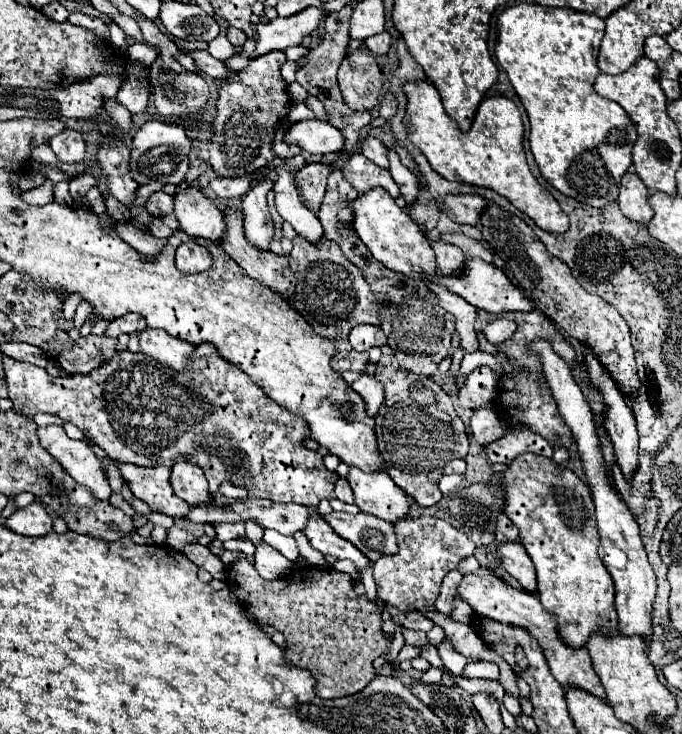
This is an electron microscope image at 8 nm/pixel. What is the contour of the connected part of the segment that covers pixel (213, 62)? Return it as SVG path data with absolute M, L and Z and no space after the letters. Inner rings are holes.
M203 49L203 51L191 51L191 57L195 59L197 67L199 67L205 75L209 75L209 77L213 77L213 79L227 81L231 75L235 75L223 61L211 57L211 53L209 53L207 49Z

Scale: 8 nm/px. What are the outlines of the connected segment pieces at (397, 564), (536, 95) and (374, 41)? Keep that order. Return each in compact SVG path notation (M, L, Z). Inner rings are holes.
M419 517L403 519L395 525L399 551L395 555L383 555L373 565L373 577L377 583L379 599L399 609L401 613L409 611L429 611L439 597L439 587L443 577L457 567L463 557L473 555L475 543L457 527L439 517Z
M519 3L507 7L499 15L497 27L499 37L495 45L495 57L507 71L509 81L529 115L529 145L545 181L563 195L591 207L605 207L607 203L617 201L619 181L631 165L631 149L635 145L637 131L621 105L603 99L593 91L593 81L599 75L597 51L605 35L605 21L601 17L571 9Z
M387 31L379 33L379 35L373 35L373 37L367 37L365 39L365 45L375 53L375 55L385 55L391 47L391 35Z

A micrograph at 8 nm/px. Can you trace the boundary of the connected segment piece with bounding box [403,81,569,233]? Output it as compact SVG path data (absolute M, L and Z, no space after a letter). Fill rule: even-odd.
M407 81L403 85L407 97L407 113L403 123L409 139L427 157L431 167L449 181L465 181L471 185L491 187L499 195L507 197L521 213L531 217L535 225L551 233L563 233L569 229L569 217L561 211L555 197L541 187L533 177L523 151L523 121L517 105L501 95L481 101L473 125L469 131L461 131L455 121L445 113L437 87L431 81Z

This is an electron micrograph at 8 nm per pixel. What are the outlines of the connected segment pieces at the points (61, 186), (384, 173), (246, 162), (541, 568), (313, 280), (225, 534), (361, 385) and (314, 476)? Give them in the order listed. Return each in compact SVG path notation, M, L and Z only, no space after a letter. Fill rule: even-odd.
M61 181L55 183L53 187L54 192L54 201L61 204L61 205L72 205L73 198L71 197L69 190L68 190L68 182Z
M361 153L351 155L349 163L343 167L343 175L347 177L347 181L359 191L363 193L363 189L371 189L375 185L381 185L383 189L389 191L389 195L397 197L399 195L399 185L393 181L391 173L375 163L371 163L367 157L363 157Z
M271 51L257 59L251 59L243 73L237 73L219 91L215 135L211 137L209 163L221 177L239 177L257 171L275 157L271 149L273 127L283 119L291 107L287 85L281 81L281 65L285 63L285 51Z
M523 453L517 457L517 465L516 458L507 465L501 473L505 491L503 513L519 527L519 541L535 563L541 605L555 613L563 641L571 647L583 647L587 637L597 631L617 631L615 587L597 555L599 533L589 489L571 469L563 469L549 460Z
M295 235L293 251L289 255L289 265L297 279L295 297L293 297L295 309L309 321L309 325L315 329L317 335L327 337L337 345L339 353L335 355L335 359L331 359L331 367L337 373L345 373L345 371L361 373L369 361L369 355L355 353L347 341L347 335L359 323L379 325L381 321L379 309L383 307L383 295L371 291L367 279L363 277L363 269L351 263L341 251L341 247L335 241L329 241L327 237L321 237L321 241L315 245L309 243L305 237ZM345 351L351 353L351 359L341 357L341 353Z
M215 523L215 539L219 539L221 543L229 541L229 539L239 539L245 537L245 523Z
M361 375L361 379L357 379L353 385L351 385L365 401L367 405L367 415L369 417L375 417L381 403L385 401L383 397L383 385L379 385L379 381L375 381L375 377L369 377L369 375Z
M211 343L197 345L195 357L191 359L191 369L187 369L187 373L175 373L165 365L151 361L145 353L131 351L121 351L115 355L111 365L103 365L103 369L97 369L87 377L51 377L45 369L15 361L11 357L3 357L3 367L8 397L15 407L27 407L29 419L41 411L57 415L63 421L71 421L85 433L89 441L105 449L111 459L121 463L151 467L171 465L173 459L195 461L201 469L205 469L209 491L215 497L215 503L233 503L233 499L227 499L217 489L225 479L247 487L249 497L263 495L265 499L301 503L309 505L311 509L315 509L317 501L335 497L333 489L339 475L327 471L323 465L323 455L303 445L305 439L309 439L307 423L271 401L255 383L251 383L247 373L223 359Z

